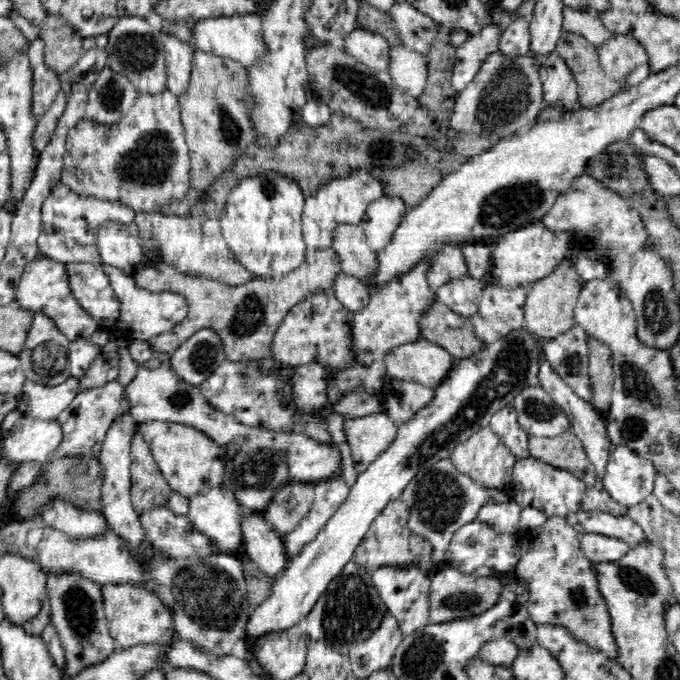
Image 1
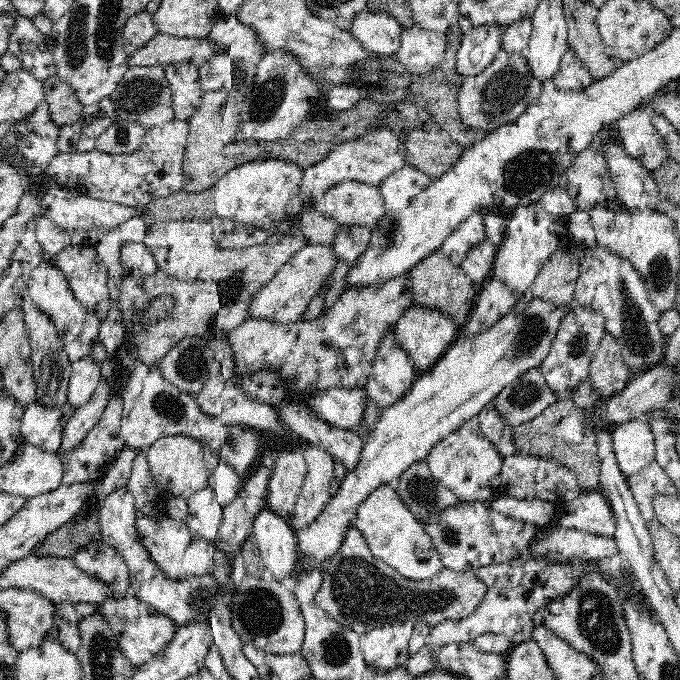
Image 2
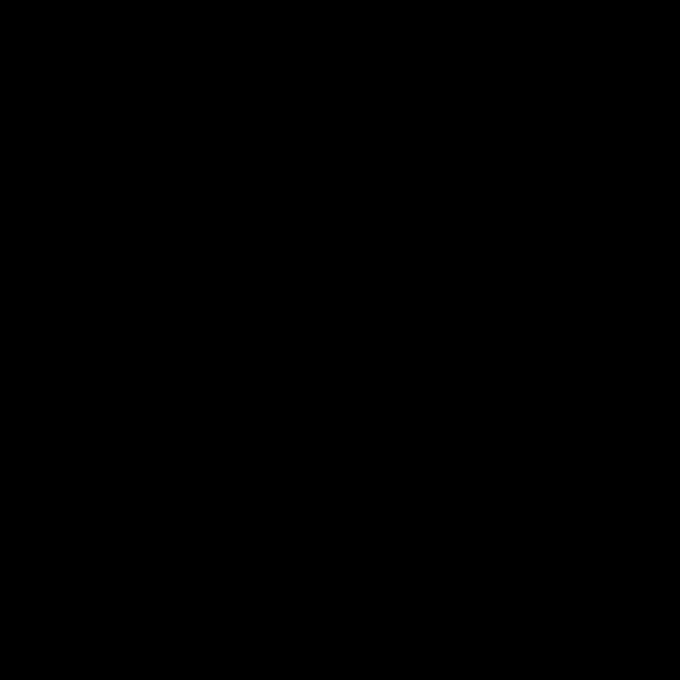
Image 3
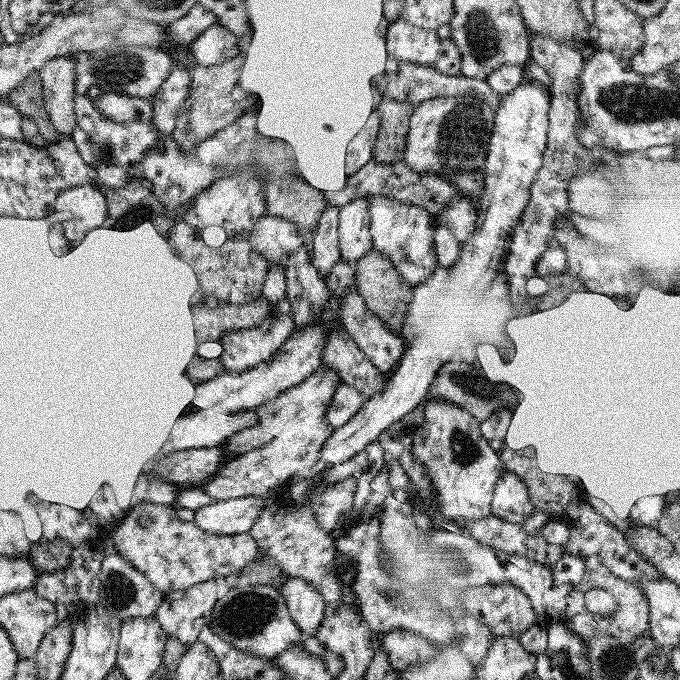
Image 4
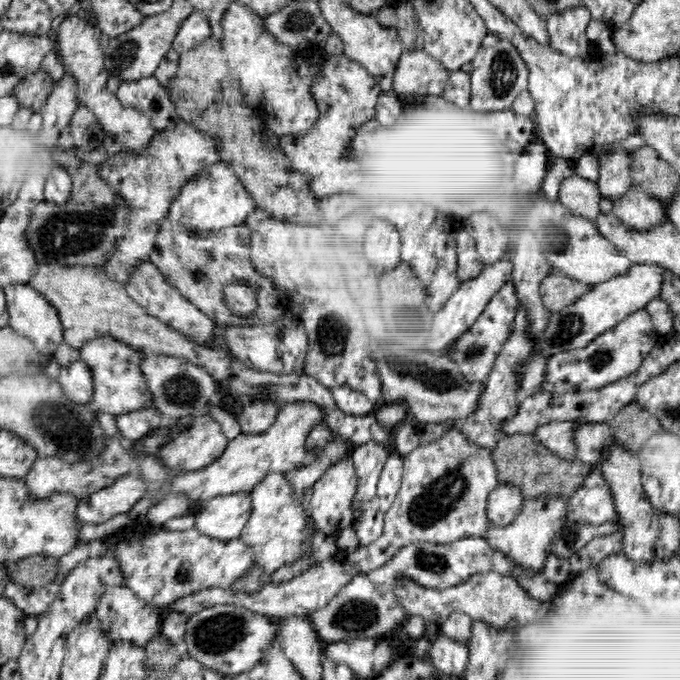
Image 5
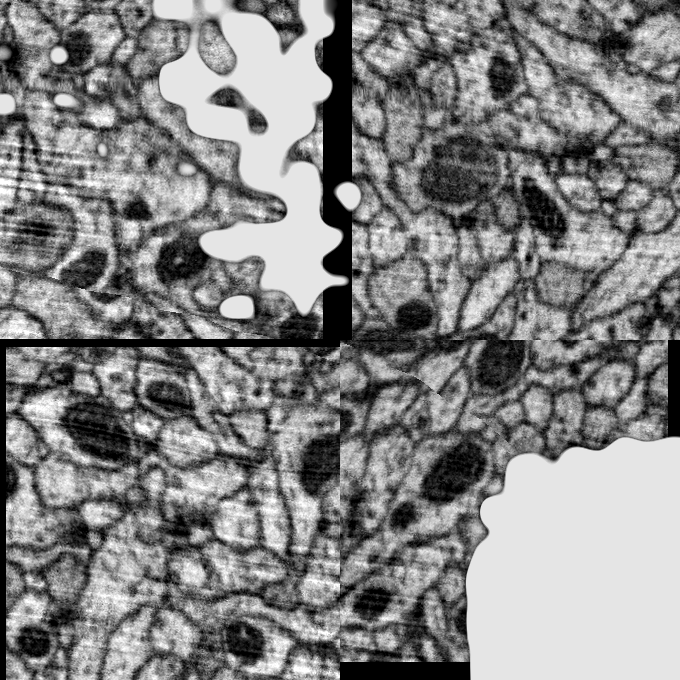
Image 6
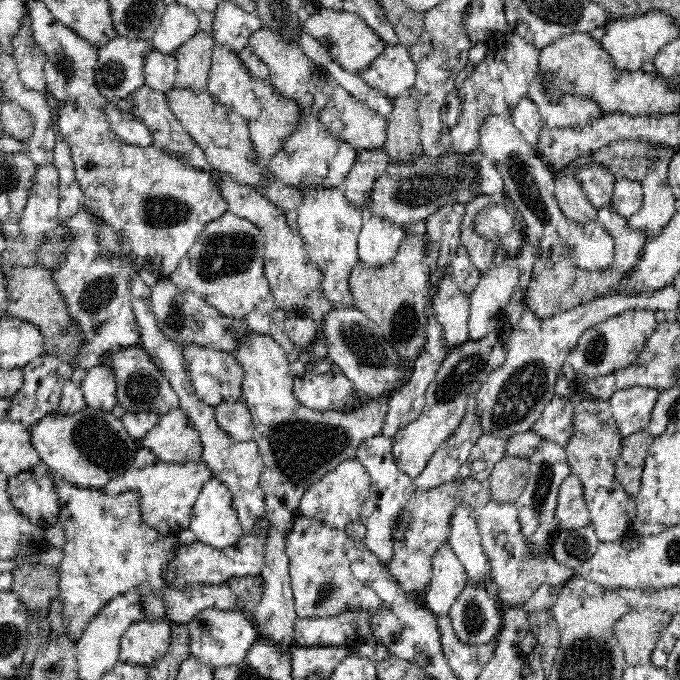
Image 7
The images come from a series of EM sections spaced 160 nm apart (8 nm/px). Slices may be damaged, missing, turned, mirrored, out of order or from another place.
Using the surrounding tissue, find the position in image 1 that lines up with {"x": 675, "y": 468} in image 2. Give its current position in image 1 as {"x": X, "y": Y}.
{"x": 672, "y": 489}

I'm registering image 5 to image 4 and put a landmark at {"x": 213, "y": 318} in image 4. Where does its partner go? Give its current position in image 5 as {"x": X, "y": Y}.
{"x": 231, "y": 316}

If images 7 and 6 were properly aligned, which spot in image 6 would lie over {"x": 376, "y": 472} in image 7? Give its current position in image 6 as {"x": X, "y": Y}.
{"x": 377, "y": 447}

